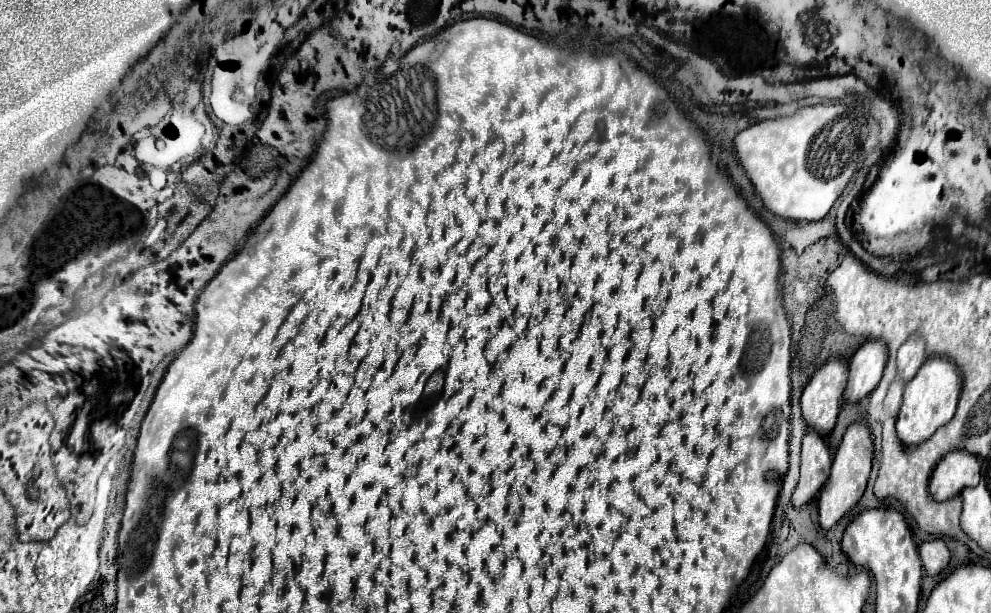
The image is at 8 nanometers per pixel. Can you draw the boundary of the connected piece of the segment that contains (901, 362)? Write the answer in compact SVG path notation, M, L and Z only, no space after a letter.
M914 334L898 348L898 358L896 358L898 378L906 384L906 380L910 380L920 370L920 364L924 364L924 360L926 360L924 340Z

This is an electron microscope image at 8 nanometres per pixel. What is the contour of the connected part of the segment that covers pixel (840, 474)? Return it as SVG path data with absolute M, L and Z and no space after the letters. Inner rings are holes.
M854 422L846 430L844 440L838 446L830 478L822 486L820 496L818 496L818 512L820 512L820 526L822 528L830 530L844 514L848 514L858 504L858 500L862 498L862 494L866 490L868 478L870 478L872 456L874 456L874 444L872 444L872 436L870 436L868 428L864 424L860 424L860 422Z

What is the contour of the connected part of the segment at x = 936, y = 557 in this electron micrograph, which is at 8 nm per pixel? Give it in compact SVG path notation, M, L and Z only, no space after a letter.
M940 538L920 544L918 550L920 550L920 560L922 560L928 576L938 576L950 562L950 552L948 552L944 540L940 540Z

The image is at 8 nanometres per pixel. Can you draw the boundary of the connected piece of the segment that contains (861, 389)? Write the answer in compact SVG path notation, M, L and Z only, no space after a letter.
M882 340L864 342L850 358L848 364L850 376L848 376L848 386L844 390L844 400L860 402L862 398L870 396L882 378L886 360L888 360L888 352Z

